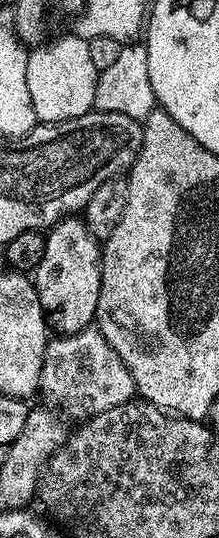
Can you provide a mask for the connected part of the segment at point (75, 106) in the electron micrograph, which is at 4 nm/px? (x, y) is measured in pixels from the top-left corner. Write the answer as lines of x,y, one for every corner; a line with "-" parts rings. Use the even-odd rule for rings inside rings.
70,35
52,41
34,48
27,59
27,87
31,90
31,107
35,107
35,115
41,123
75,119
95,109
95,87
99,71
91,60
88,40

